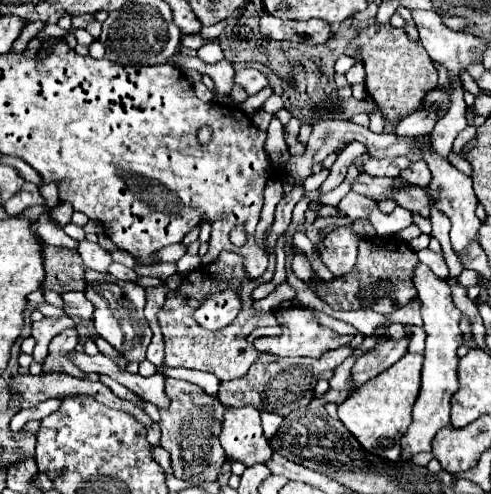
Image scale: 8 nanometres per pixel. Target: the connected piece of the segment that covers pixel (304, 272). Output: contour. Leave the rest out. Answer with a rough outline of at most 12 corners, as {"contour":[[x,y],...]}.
{"contour":[[303,254],[293,258],[293,272],[305,282],[311,280],[311,264]]}

